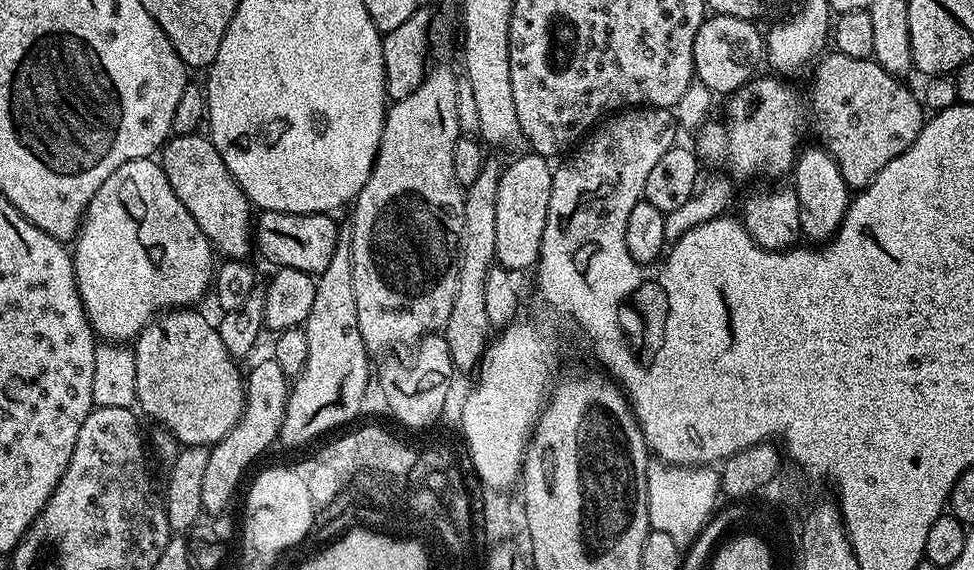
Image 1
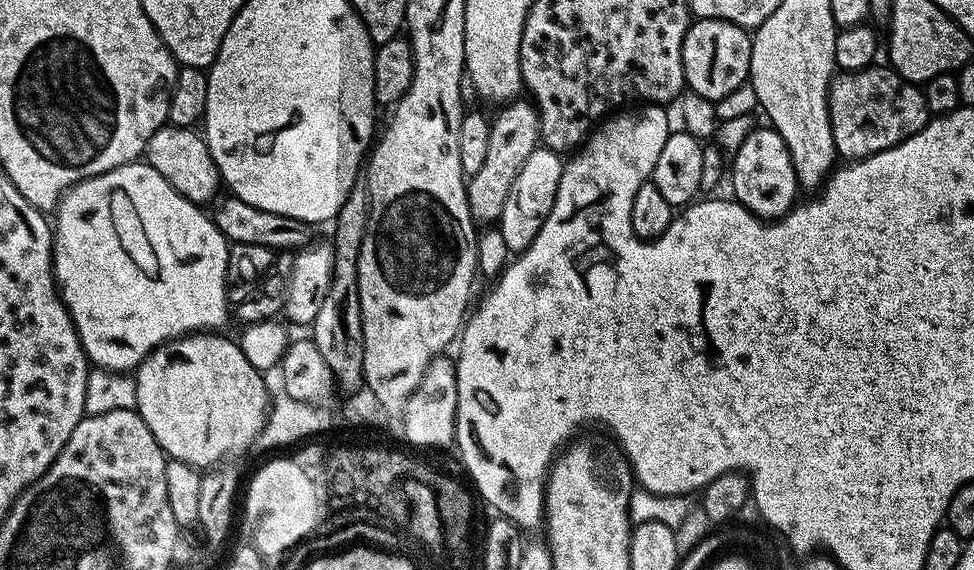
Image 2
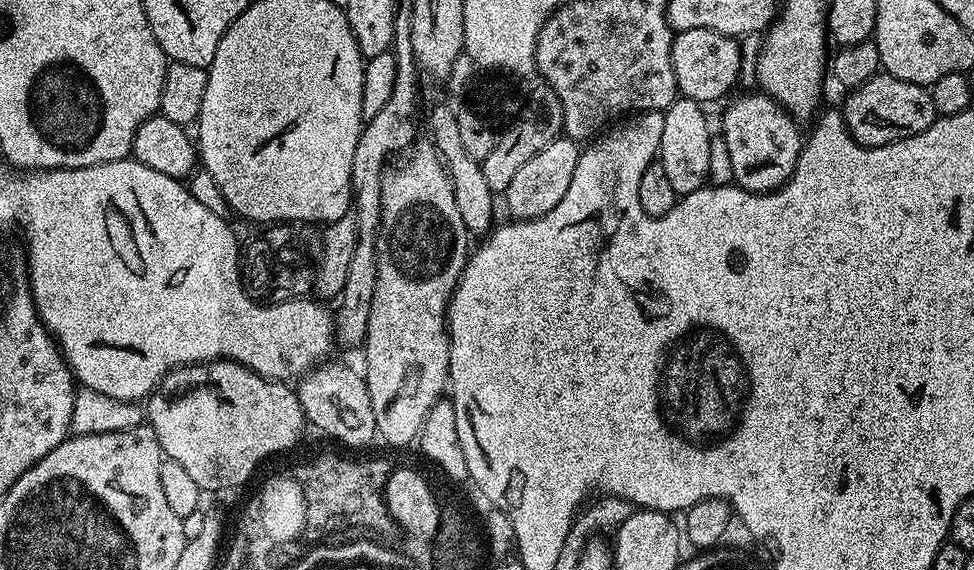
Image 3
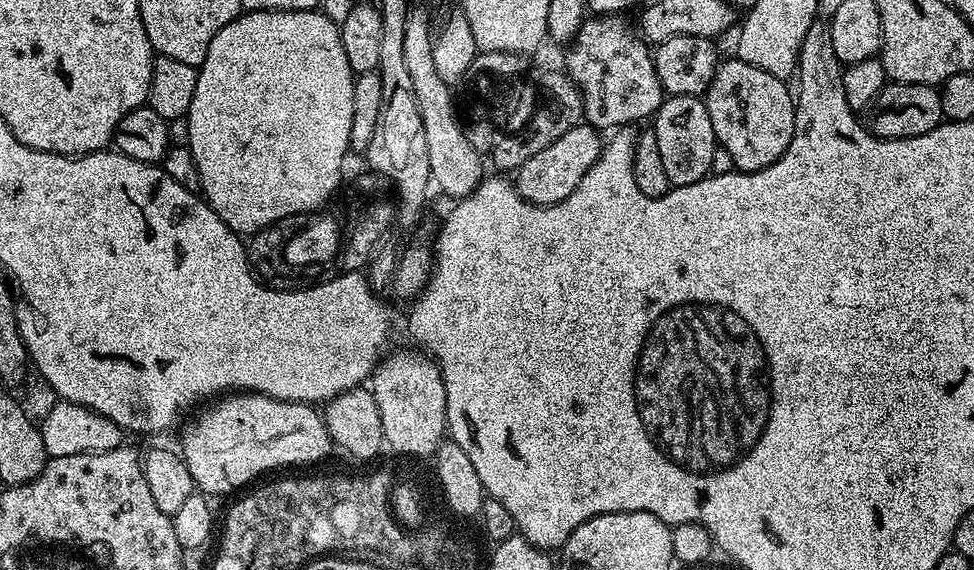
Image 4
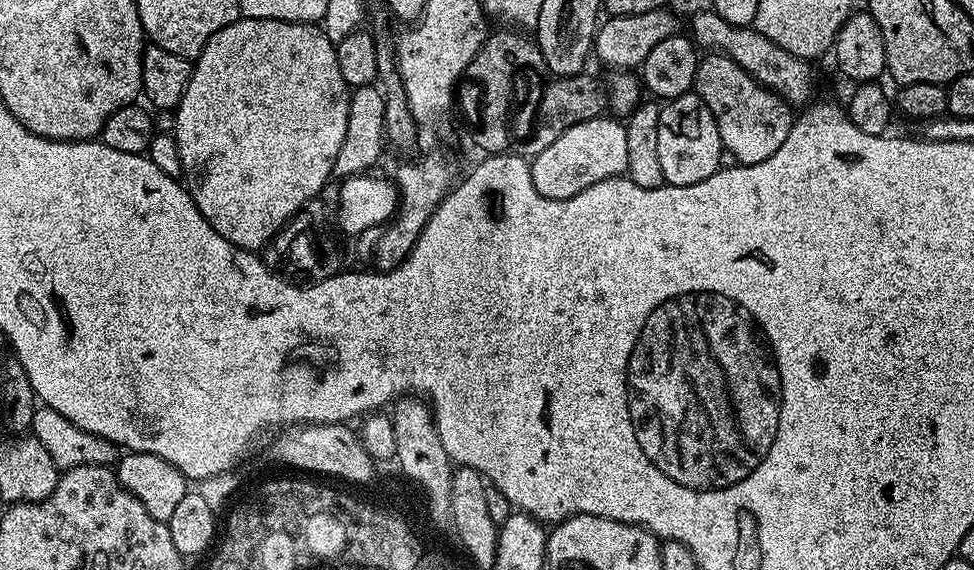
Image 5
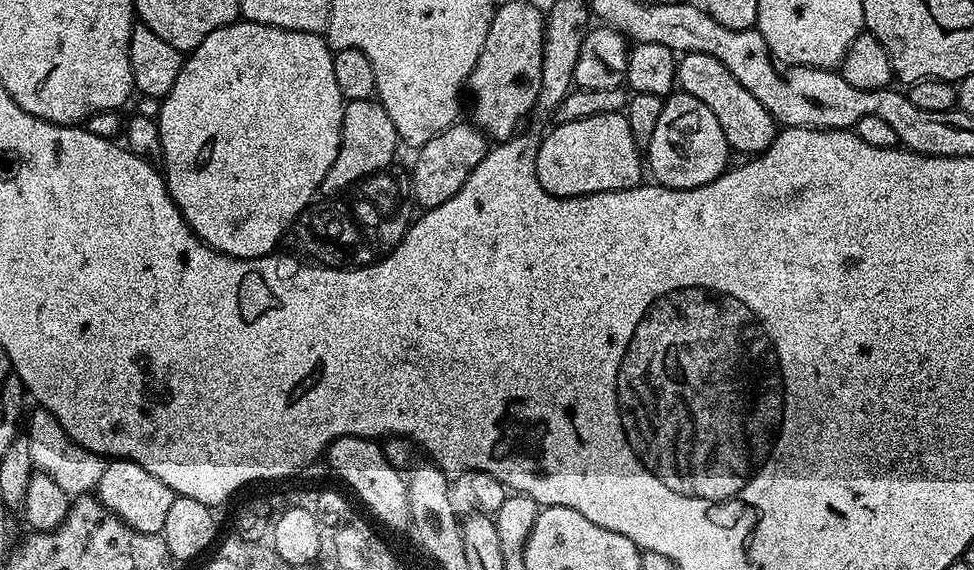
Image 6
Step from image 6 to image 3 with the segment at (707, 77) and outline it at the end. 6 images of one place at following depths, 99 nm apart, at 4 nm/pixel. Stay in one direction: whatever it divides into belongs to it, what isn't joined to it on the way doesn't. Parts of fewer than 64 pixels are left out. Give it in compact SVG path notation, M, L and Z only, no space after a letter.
M753 90L737 100L727 101L728 109L724 112L724 121L720 128L724 131L724 148L728 151L728 164L732 167L732 176L735 187L744 188L748 192L774 192L782 187L790 178L794 166L800 157L800 145L802 132L798 129L797 121L792 119L781 104L773 96L767 96L764 92Z

